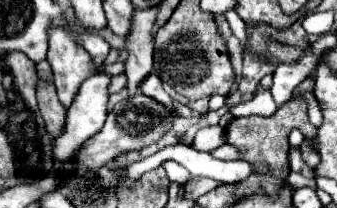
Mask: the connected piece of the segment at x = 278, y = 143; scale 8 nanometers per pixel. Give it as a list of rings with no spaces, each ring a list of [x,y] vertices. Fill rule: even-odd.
[[[290,100],[280,106],[272,116],[246,116],[234,118],[226,130],[226,144],[234,146],[240,152],[240,160],[246,160],[254,166],[258,174],[272,174],[280,180],[286,180],[290,174],[288,168],[288,134],[292,128],[300,128],[306,139],[312,140],[317,128],[308,120],[308,106],[302,100]]]

